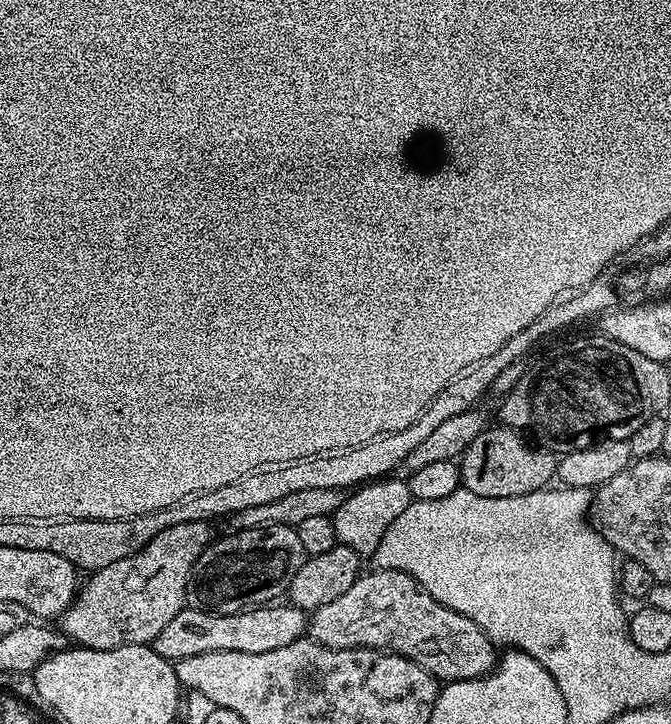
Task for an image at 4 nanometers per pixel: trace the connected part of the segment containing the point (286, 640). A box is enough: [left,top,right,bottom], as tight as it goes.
[150,602,306,661]

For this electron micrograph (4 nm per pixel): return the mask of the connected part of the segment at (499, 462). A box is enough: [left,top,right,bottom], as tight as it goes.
[459,426,557,498]

